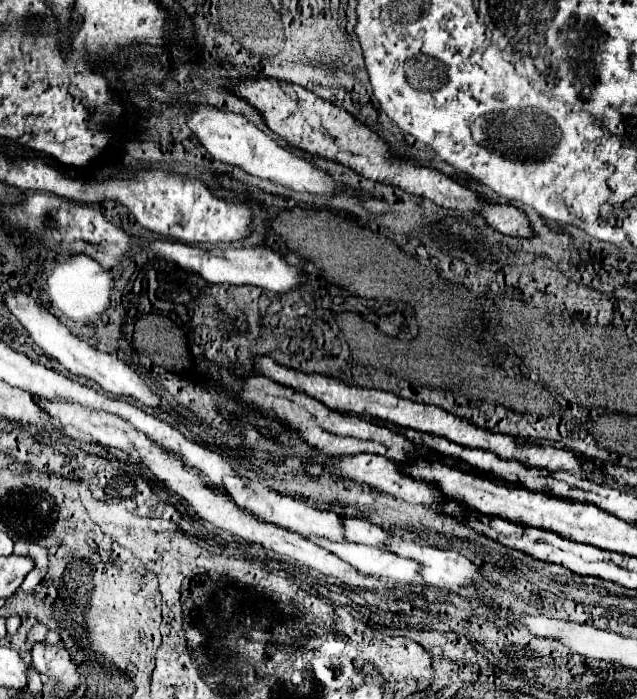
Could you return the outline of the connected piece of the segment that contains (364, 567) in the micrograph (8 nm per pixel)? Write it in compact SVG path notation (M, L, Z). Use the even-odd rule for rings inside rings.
M308 538L322 548L334 552L344 562L352 564L358 572L378 576L382 580L392 582L416 582L420 580L420 564L416 560L404 560L394 552L374 548L374 546L360 546L352 542L328 542L320 538Z

